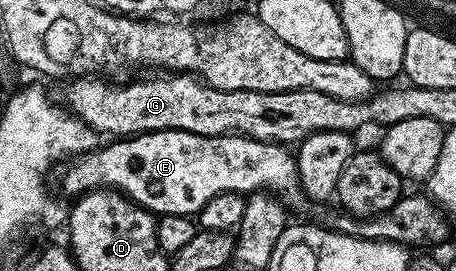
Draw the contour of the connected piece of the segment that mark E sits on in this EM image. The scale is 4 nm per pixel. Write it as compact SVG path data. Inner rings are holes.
M149 131L145 135L137 135L134 137L123 137L118 141L111 141L106 145L100 145L93 151L86 151L84 155L76 155L66 164L67 167L63 171L63 191L67 195L73 195L72 197L80 197L89 191L95 191L99 188L110 188L120 191L122 195L127 196L128 199L132 199L134 203L138 203L140 207L144 207L146 211L154 213L156 216L160 215L189 215L192 217L198 216L199 211L209 201L213 201L215 195L221 193L237 193L244 197L252 193L267 192L275 196L284 208L290 209L292 212L299 211L303 206L309 203L308 197L303 192L303 186L299 183L299 165L294 154L291 155L286 146L281 143L266 143L260 139L249 139L246 135L198 135L197 133L189 133L188 131Z

